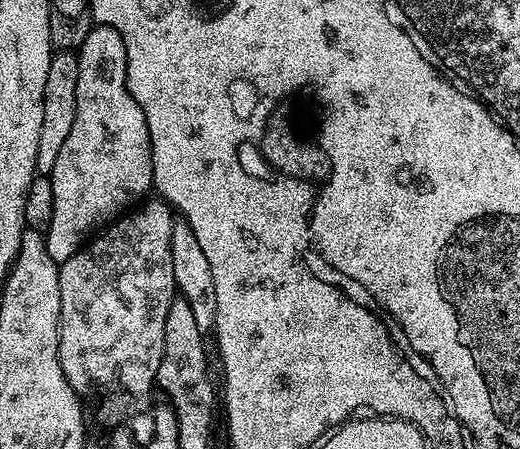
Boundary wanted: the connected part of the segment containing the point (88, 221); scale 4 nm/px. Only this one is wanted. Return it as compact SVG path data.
M94 24L90 29L88 38L76 50L78 58L78 85L76 86L76 118L72 121L72 130L68 134L68 139L64 141L64 146L60 150L60 155L56 158L56 166L48 173L52 182L52 226L48 226L46 231L46 245L48 254L52 254L54 261L60 266L72 254L76 254L99 230L107 227L111 222L118 219L127 210L133 209L147 195L146 191L154 188L154 167L152 166L152 150L150 149L150 135L148 134L148 122L144 118L144 110L132 98L132 94L126 85L126 47L124 38L116 30L106 27L105 24Z

